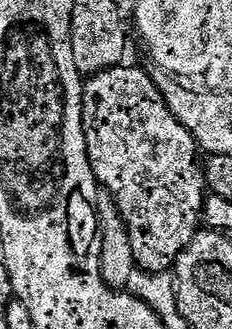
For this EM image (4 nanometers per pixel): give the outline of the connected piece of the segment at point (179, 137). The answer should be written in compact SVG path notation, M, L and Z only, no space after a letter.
M126 67L109 68L103 72L96 73L96 75L89 77L85 81L82 90L82 129L84 130L84 138L86 139L86 149L88 150L88 158L90 159L92 170L95 172L95 178L97 178L99 185L105 191L107 188L118 200L117 215L126 224L127 232L131 236L132 250L135 254L137 267L143 272L169 273L173 269L174 261L178 259L179 254L190 245L192 238L200 230L200 221L203 219L203 211L207 206L208 197L206 173L200 160L198 164L198 156L200 157L199 144L169 110L165 98L161 94L161 90L158 89L155 77L150 77L148 73L141 72L138 68Z

